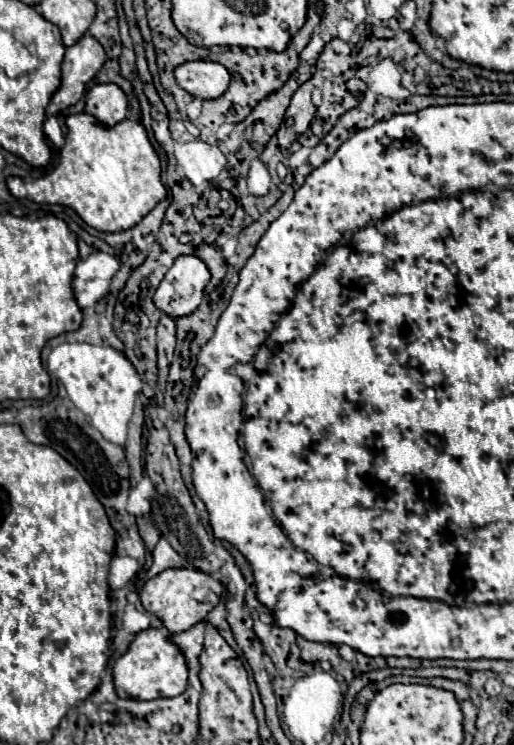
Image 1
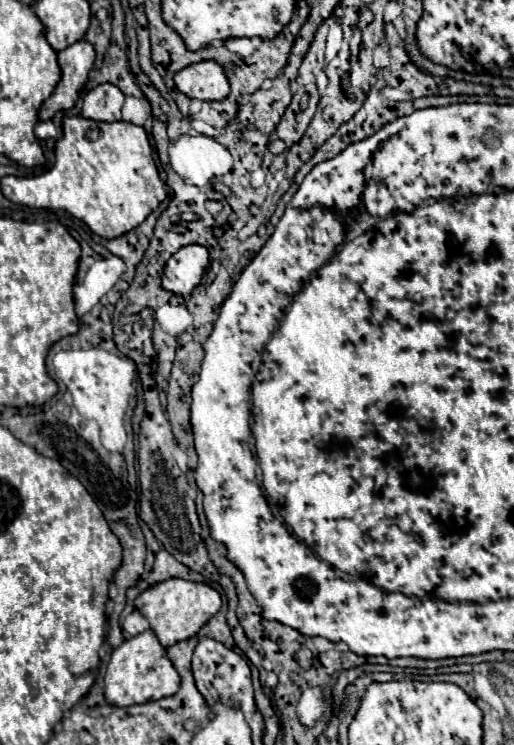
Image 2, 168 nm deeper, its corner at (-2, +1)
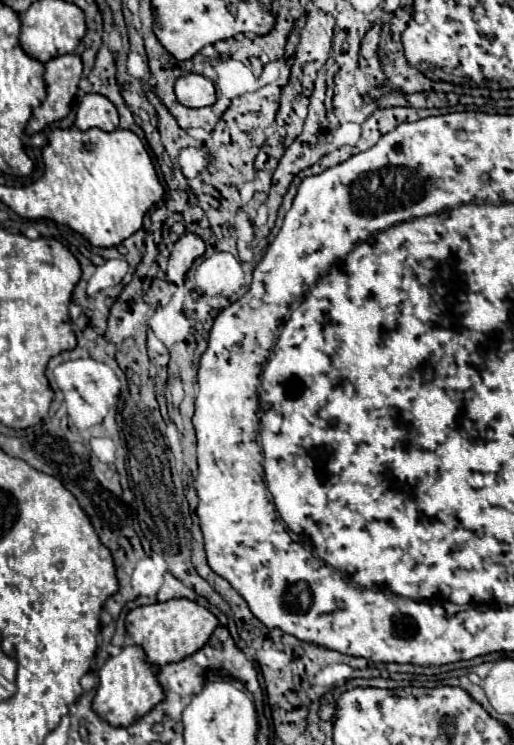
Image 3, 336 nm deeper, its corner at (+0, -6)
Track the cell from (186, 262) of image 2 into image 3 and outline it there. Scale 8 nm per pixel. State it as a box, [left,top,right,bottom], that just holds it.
[168,233,204,285]

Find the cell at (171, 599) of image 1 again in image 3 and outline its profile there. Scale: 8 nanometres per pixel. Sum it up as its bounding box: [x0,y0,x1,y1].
[126,599,218,667]

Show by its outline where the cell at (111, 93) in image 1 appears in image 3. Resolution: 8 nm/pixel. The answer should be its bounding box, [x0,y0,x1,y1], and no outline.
[76,93,118,131]

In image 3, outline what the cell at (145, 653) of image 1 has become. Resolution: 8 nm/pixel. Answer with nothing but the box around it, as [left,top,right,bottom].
[92,645,164,727]

